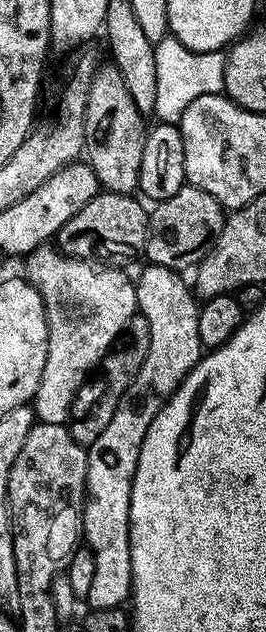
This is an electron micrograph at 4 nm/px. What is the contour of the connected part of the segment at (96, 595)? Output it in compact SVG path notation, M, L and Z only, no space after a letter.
M153 264L143 265L134 282L134 291L138 301L137 313L148 324L148 348L136 376L128 388L118 397L112 420L104 427L104 432L86 451L86 491L82 501L82 538L84 546L90 550L95 560L92 588L84 600L90 610L121 607L129 599L132 584L132 554L130 552L130 501L132 500L132 480L136 476L136 464L140 460L140 448L144 436L156 418L156 412L176 392L176 388L186 378L198 359L204 353L204 347L198 331L199 299L179 271Z

